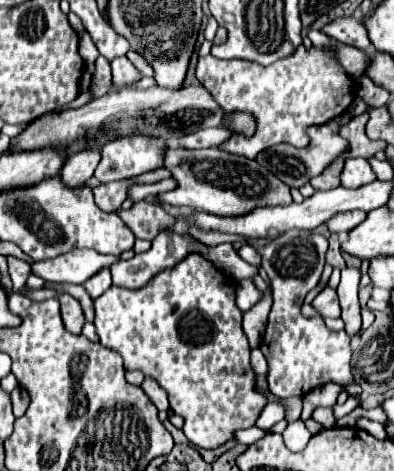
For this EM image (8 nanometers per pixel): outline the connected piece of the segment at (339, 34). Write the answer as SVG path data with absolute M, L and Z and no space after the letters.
M354 17L334 19L332 23L328 23L324 27L324 33L342 41L342 43L346 43L346 45L352 45L352 47L358 47L358 49L364 49L364 51L370 49L370 45L372 45L364 23L360 19L354 19Z

